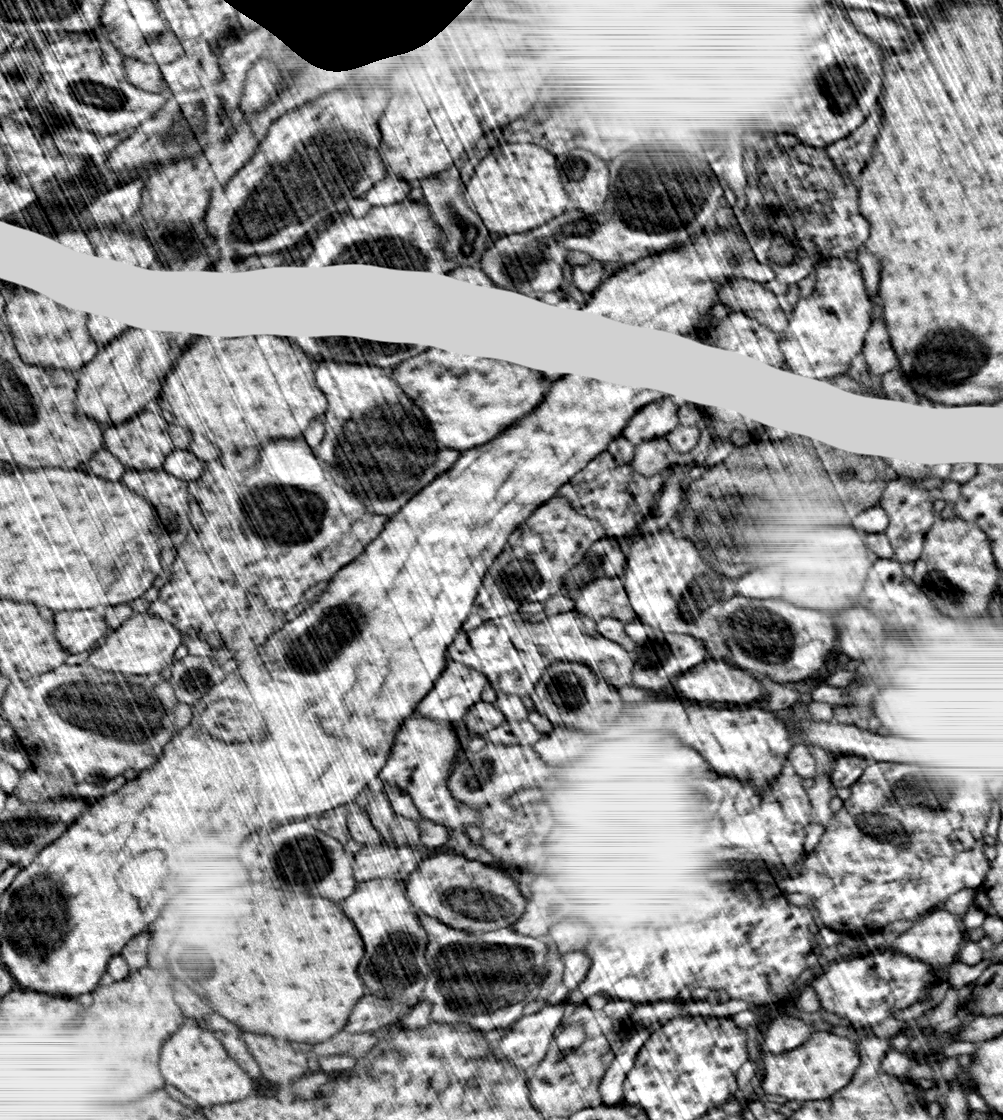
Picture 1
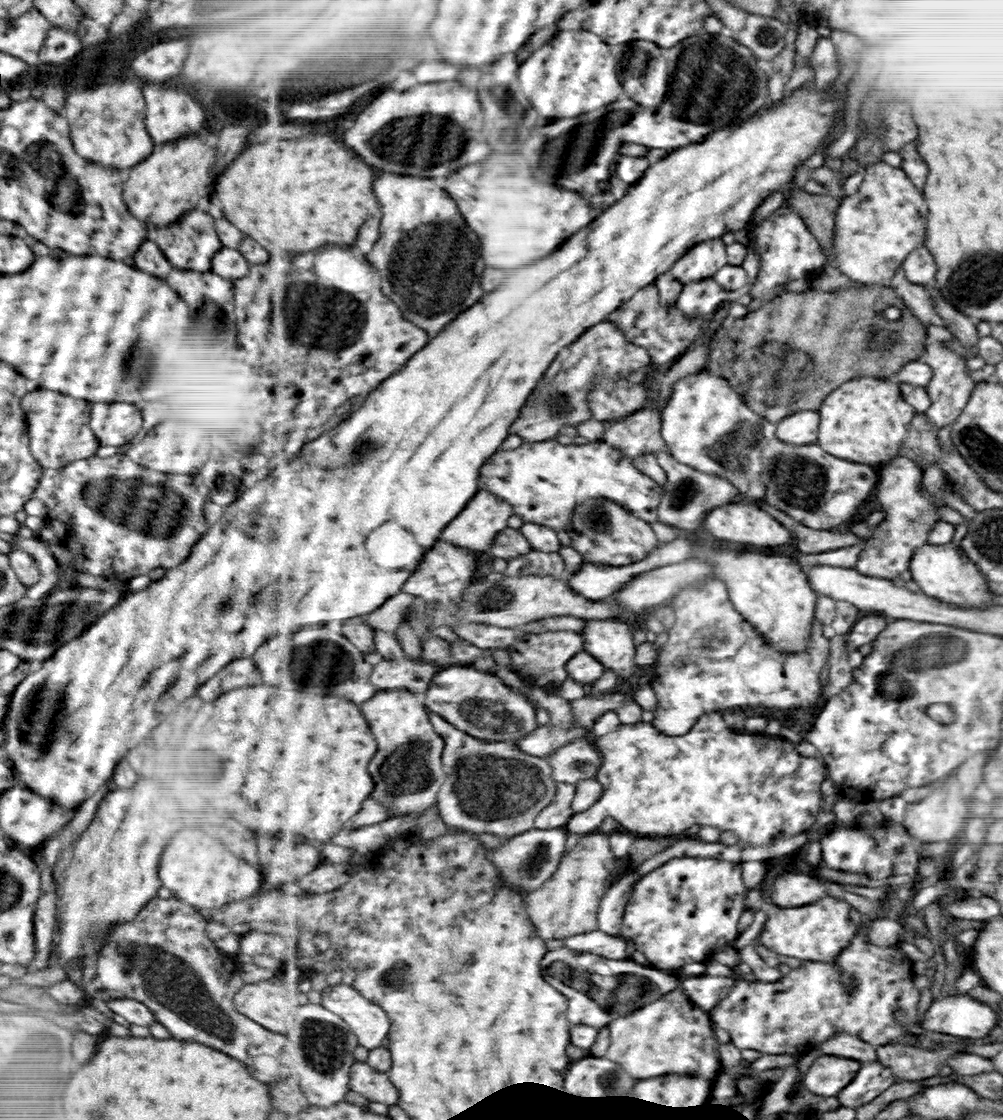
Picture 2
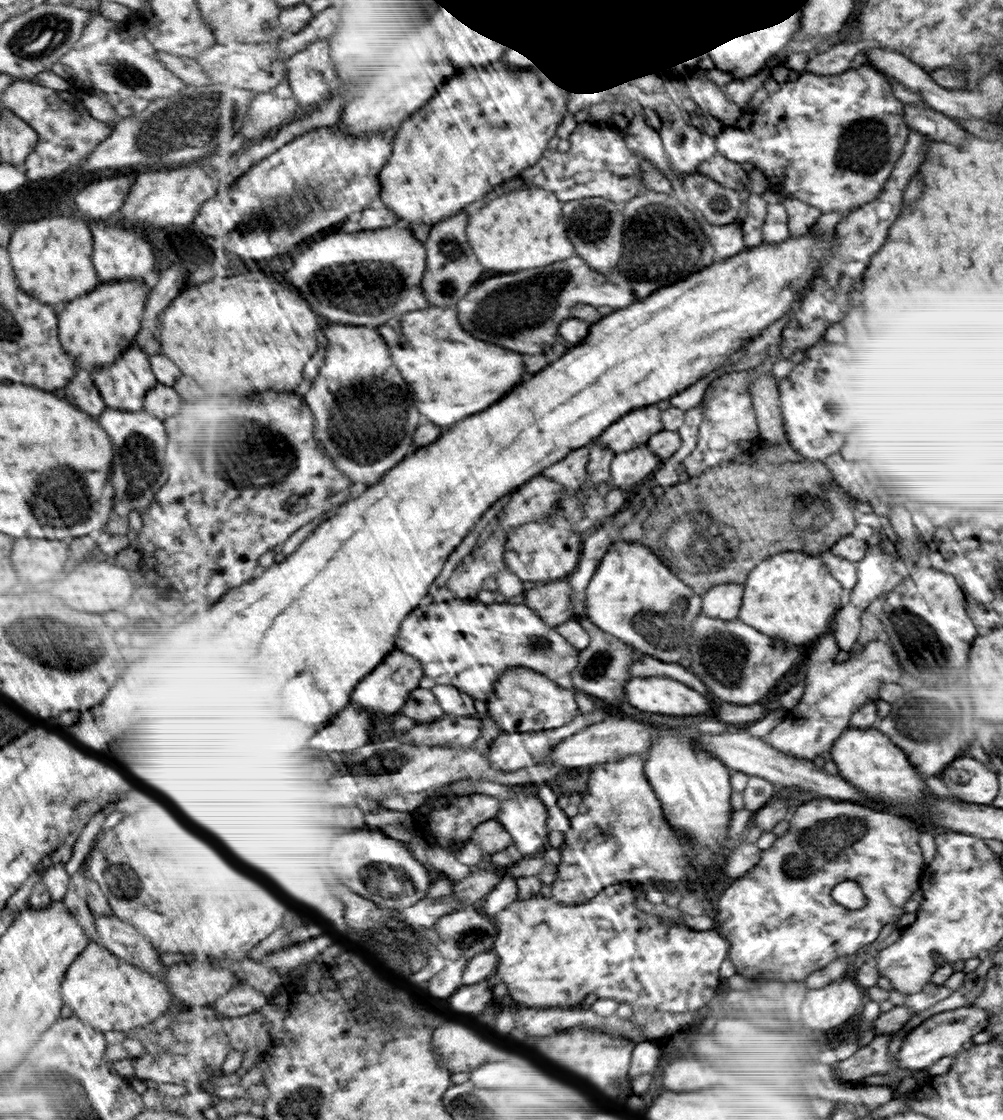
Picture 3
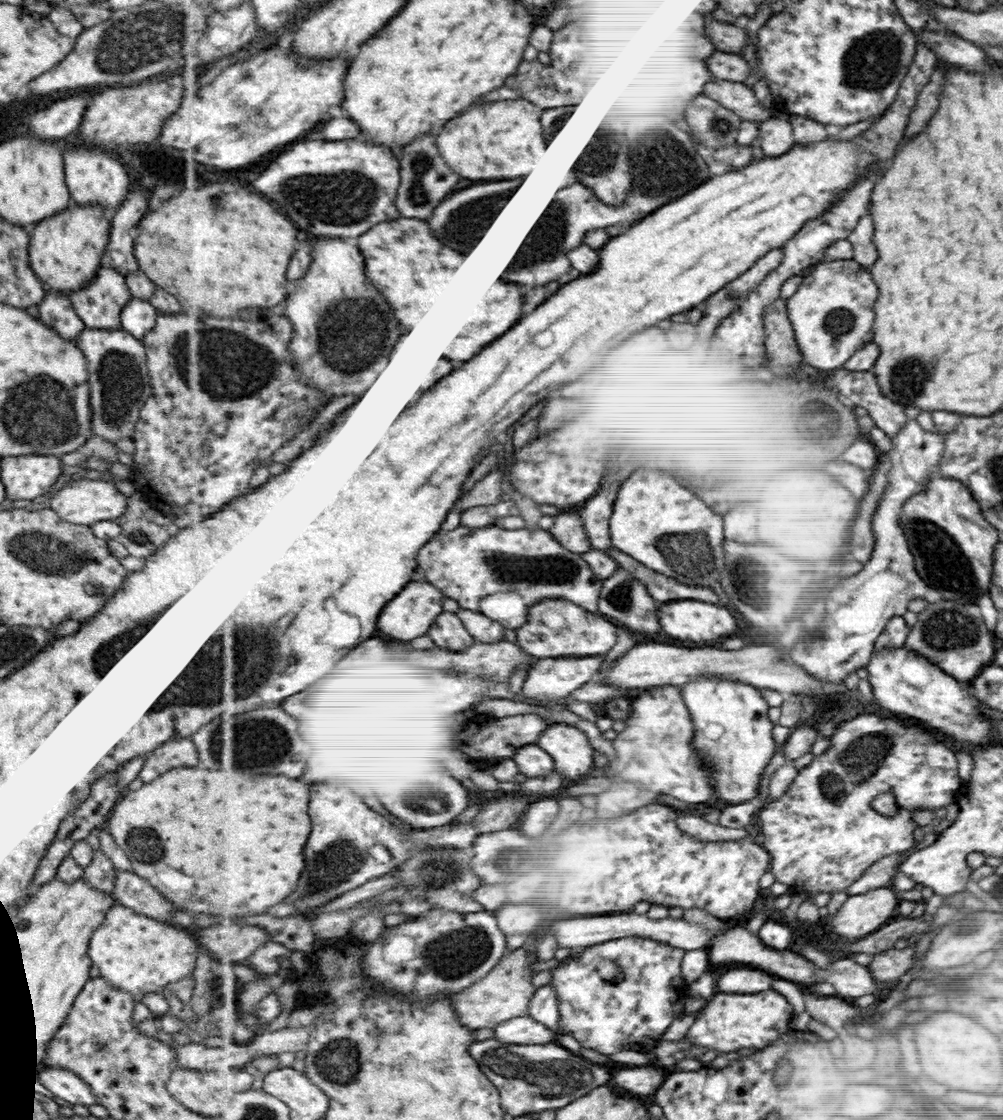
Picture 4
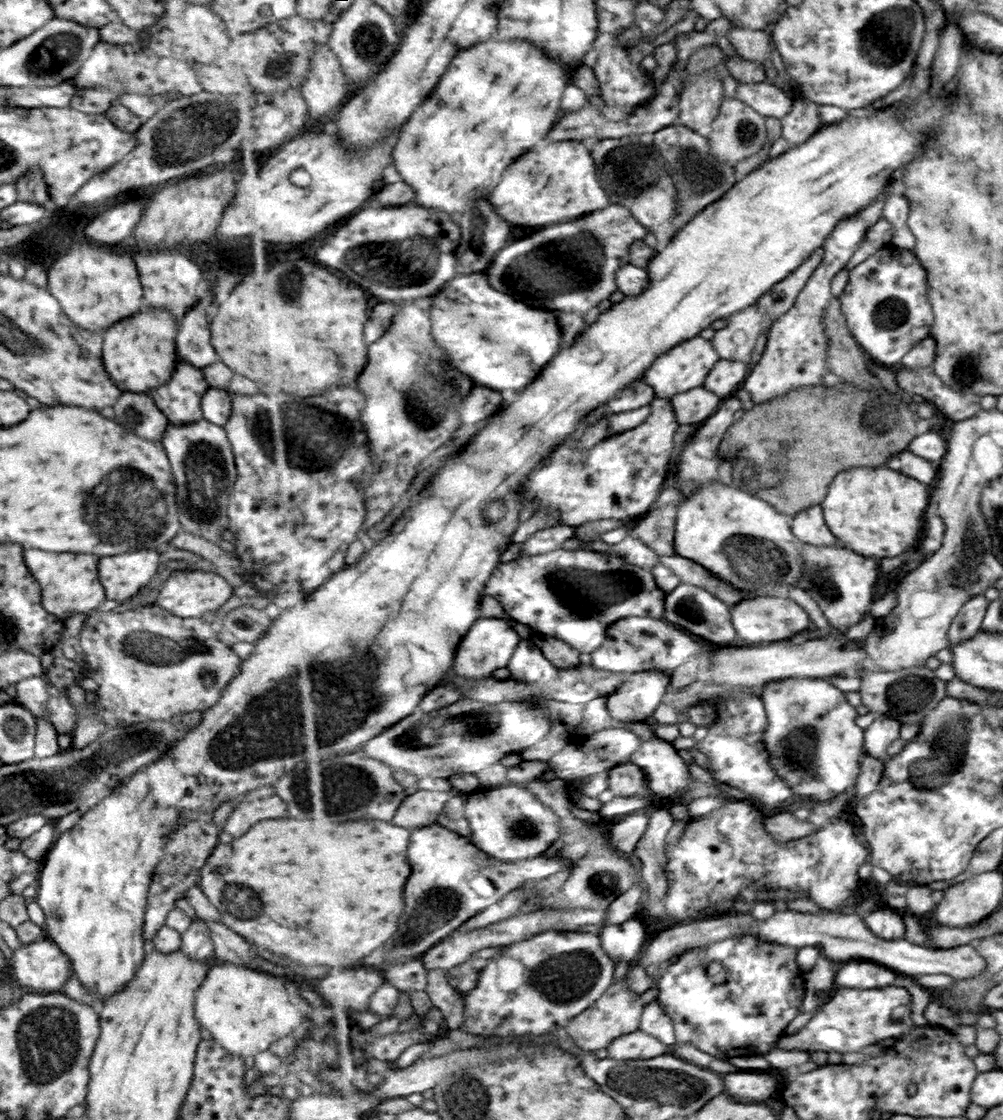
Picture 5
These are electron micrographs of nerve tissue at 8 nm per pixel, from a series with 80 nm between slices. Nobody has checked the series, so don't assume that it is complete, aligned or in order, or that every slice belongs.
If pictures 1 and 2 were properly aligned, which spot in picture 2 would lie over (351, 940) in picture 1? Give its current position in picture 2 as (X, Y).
(366, 739)

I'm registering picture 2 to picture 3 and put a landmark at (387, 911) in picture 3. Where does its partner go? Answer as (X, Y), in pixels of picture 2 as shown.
(490, 746)

